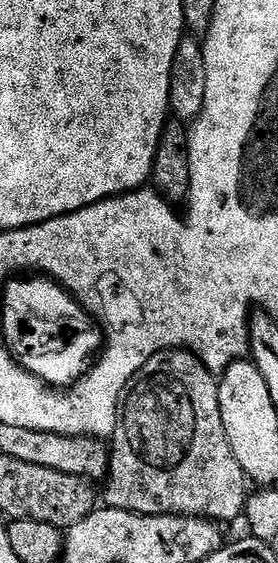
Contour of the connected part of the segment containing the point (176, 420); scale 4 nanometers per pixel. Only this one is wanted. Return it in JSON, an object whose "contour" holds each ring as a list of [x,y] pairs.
{"contour":[[[164,350],[139,368],[139,372],[129,382],[127,397],[119,410],[119,429],[111,442],[109,455],[109,473],[105,486],[104,505],[110,510],[126,510],[136,514],[184,514],[186,516],[204,516],[218,523],[233,522],[245,513],[247,497],[247,479],[239,460],[235,460],[235,452],[231,452],[231,440],[227,440],[227,432],[223,428],[223,416],[219,412],[219,396],[217,395],[218,379],[214,371],[207,369],[200,358],[196,358],[189,350]]]}

